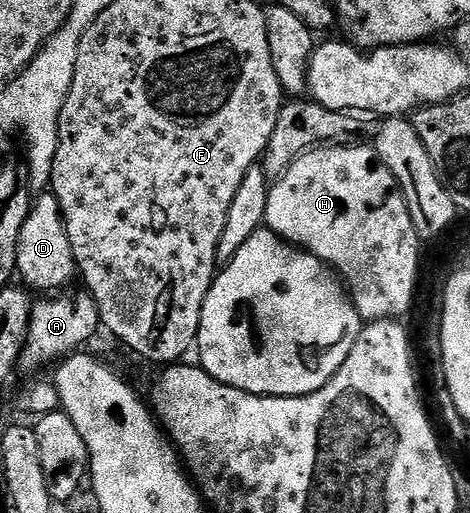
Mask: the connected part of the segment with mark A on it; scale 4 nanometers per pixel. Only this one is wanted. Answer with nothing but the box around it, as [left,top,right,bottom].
[20,292,101,370]

